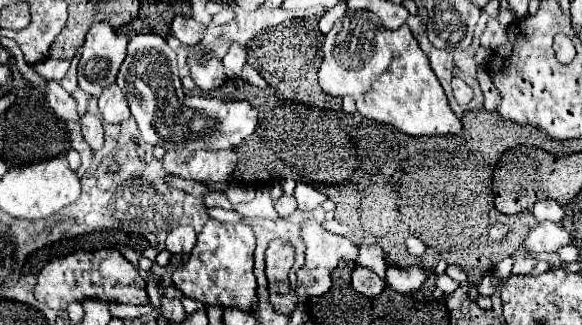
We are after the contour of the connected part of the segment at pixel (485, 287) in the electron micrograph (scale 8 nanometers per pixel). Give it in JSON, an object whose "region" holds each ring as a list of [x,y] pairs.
{"region":[[[488,272],[488,274],[480,280],[480,284],[478,284],[478,294],[492,296],[492,294],[498,290],[498,286],[500,286],[500,278],[498,278],[496,274]]]}

